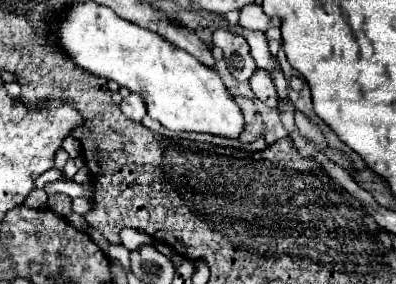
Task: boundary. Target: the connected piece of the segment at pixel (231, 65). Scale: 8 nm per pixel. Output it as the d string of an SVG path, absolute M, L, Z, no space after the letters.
M214 30L214 46L224 50L224 62L238 82L246 82L256 70L254 58L250 56L250 46L240 34L228 30Z

